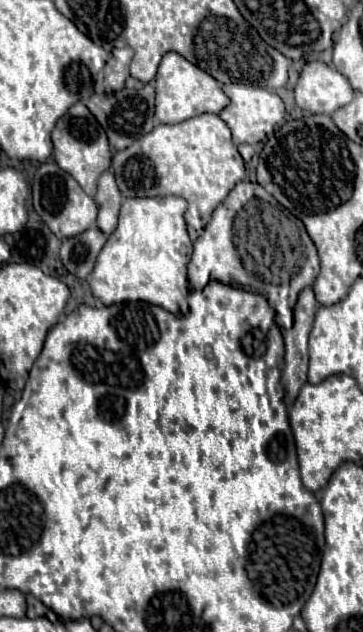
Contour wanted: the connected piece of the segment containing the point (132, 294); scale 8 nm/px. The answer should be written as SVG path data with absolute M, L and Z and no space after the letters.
M134 197L124 199L116 231L108 237L98 255L94 271L88 275L92 295L104 305L122 301L146 301L180 315L180 305L189 293L187 265L192 241L184 221L186 201L182 197Z

